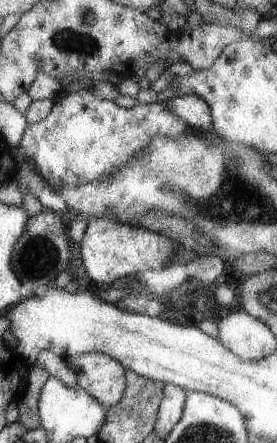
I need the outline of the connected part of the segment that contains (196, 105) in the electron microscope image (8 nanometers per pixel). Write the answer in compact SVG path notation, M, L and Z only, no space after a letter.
M189 93L189 95L178 96L175 99L166 101L164 104L169 107L169 111L173 115L177 115L179 119L183 119L187 126L194 129L210 129L212 128L211 109L209 109L209 103L195 95L195 93Z

